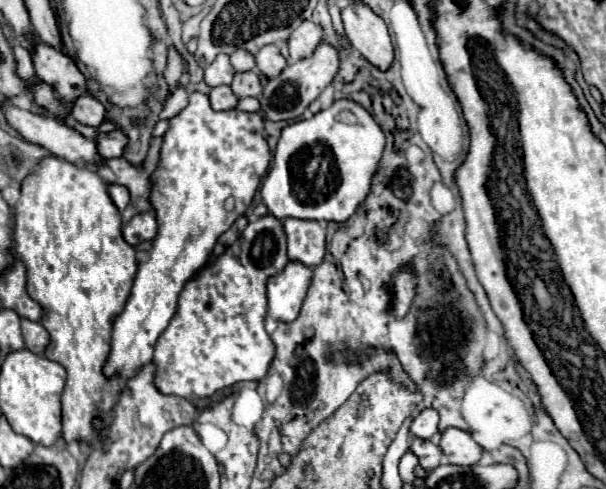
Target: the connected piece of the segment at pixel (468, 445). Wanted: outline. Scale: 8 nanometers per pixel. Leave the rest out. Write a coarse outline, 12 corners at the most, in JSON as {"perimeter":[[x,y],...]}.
{"perimeter":[[459,428],[441,432],[445,460],[473,466],[483,448]]}

